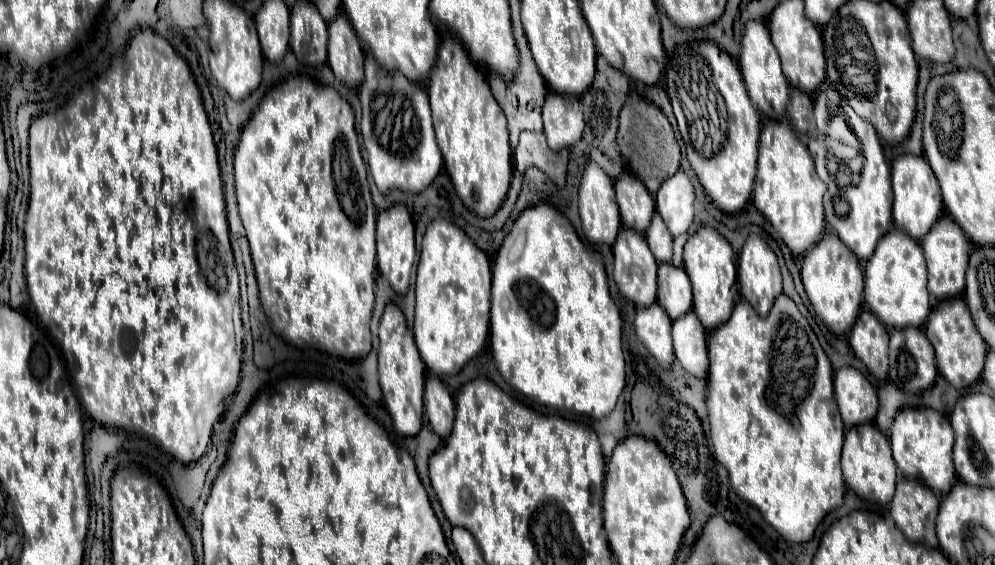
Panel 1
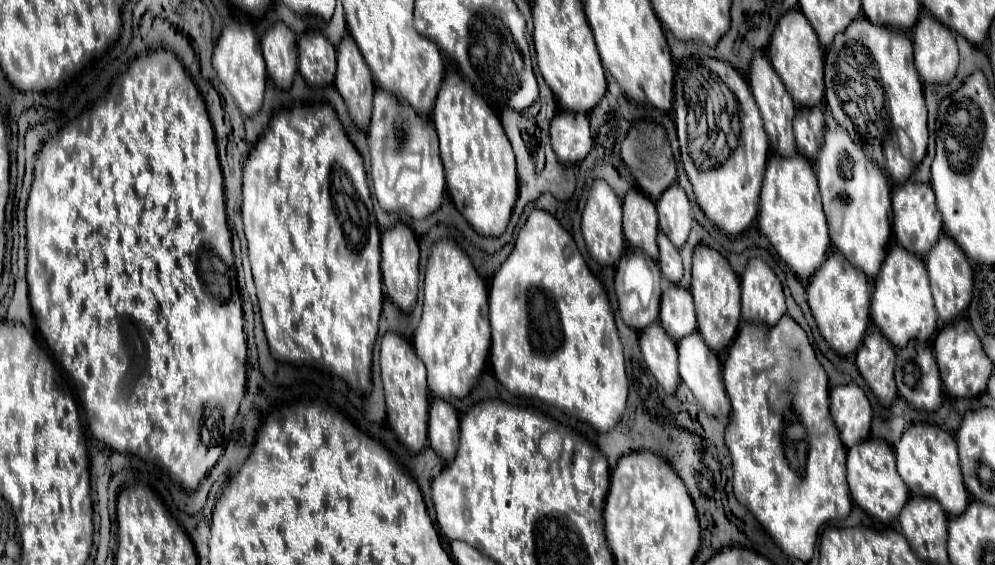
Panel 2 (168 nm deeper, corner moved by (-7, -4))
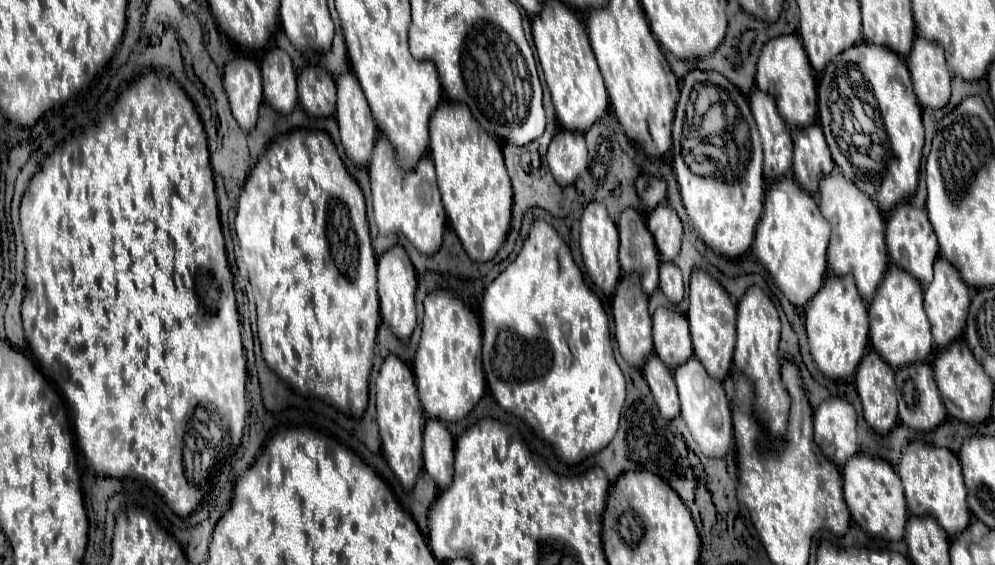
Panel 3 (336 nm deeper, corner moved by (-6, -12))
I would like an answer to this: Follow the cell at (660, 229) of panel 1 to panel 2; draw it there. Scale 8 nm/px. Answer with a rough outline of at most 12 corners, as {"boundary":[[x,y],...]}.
{"boundary":[[659,232],[661,274],[679,282],[683,264],[679,250]]}

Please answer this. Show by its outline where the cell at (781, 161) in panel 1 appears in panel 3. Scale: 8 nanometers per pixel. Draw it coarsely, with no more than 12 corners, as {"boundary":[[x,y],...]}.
{"boundary":[[794,180],[774,182],[754,254],[792,306],[826,276],[830,226]]}

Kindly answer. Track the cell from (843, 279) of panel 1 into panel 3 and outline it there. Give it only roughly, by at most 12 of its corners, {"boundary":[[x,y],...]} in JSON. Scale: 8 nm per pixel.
{"boundary":[[830,276],[804,310],[816,368],[852,376],[868,312],[852,276]]}

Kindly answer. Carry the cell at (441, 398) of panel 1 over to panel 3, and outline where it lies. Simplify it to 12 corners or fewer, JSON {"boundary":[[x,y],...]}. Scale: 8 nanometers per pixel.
{"boundary":[[428,418],[424,470],[440,490],[452,484],[454,440]]}

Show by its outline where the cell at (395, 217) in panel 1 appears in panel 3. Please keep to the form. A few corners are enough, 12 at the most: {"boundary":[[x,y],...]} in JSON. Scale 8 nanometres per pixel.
{"boundary":[[402,246],[378,258],[384,324],[400,342],[416,326],[416,272]]}

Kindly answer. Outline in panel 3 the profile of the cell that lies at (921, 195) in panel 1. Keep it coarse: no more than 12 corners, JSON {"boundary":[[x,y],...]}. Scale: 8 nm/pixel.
{"boundary":[[896,206],[886,222],[894,266],[930,284],[938,240],[924,210]]}

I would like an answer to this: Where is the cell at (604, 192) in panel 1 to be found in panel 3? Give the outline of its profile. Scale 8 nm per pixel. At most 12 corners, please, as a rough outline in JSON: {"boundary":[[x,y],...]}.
{"boundary":[[602,202],[580,218],[588,278],[606,294],[620,280],[618,230]]}

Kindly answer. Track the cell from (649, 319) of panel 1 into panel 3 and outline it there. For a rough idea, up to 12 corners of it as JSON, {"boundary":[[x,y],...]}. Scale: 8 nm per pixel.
{"boundary":[[654,354],[642,372],[660,414],[680,414],[672,372]]}

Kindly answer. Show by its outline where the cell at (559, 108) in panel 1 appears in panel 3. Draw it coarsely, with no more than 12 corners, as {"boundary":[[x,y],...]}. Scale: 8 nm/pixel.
{"boundary":[[560,130],[548,146],[548,166],[560,186],[588,166],[582,132]]}

